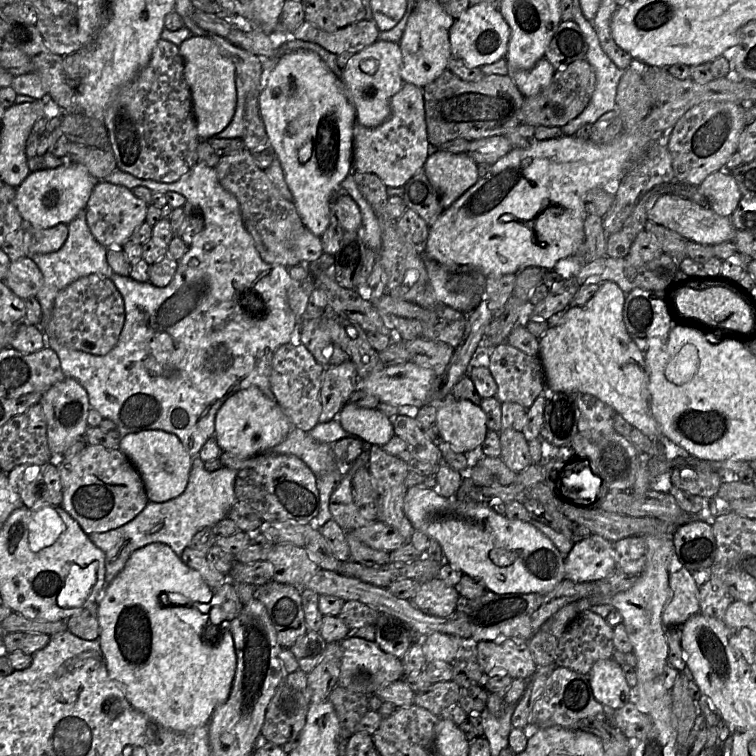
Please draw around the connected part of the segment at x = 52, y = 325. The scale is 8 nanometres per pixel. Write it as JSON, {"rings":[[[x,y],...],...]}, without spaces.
{"rings":[[[90,274],[71,283],[59,293],[45,332],[67,348],[103,356],[117,345],[125,317],[123,297],[111,279]]]}

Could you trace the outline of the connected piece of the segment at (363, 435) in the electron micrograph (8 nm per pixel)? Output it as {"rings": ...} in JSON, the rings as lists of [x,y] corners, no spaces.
{"rings":[[[347,403],[336,419],[345,431],[364,443],[383,446],[395,436],[390,418],[376,409],[361,408]]]}

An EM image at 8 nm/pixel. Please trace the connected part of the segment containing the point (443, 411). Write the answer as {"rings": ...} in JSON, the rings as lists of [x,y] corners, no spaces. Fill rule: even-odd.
{"rings":[[[452,398],[438,406],[435,425],[441,440],[457,453],[481,447],[488,431],[486,415],[479,405]]]}

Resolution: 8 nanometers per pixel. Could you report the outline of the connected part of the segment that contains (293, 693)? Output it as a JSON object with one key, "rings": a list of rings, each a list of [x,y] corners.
{"rings":[[[286,681],[281,683],[267,707],[261,740],[279,746],[297,741],[305,726],[310,704],[308,687],[301,691]]]}

